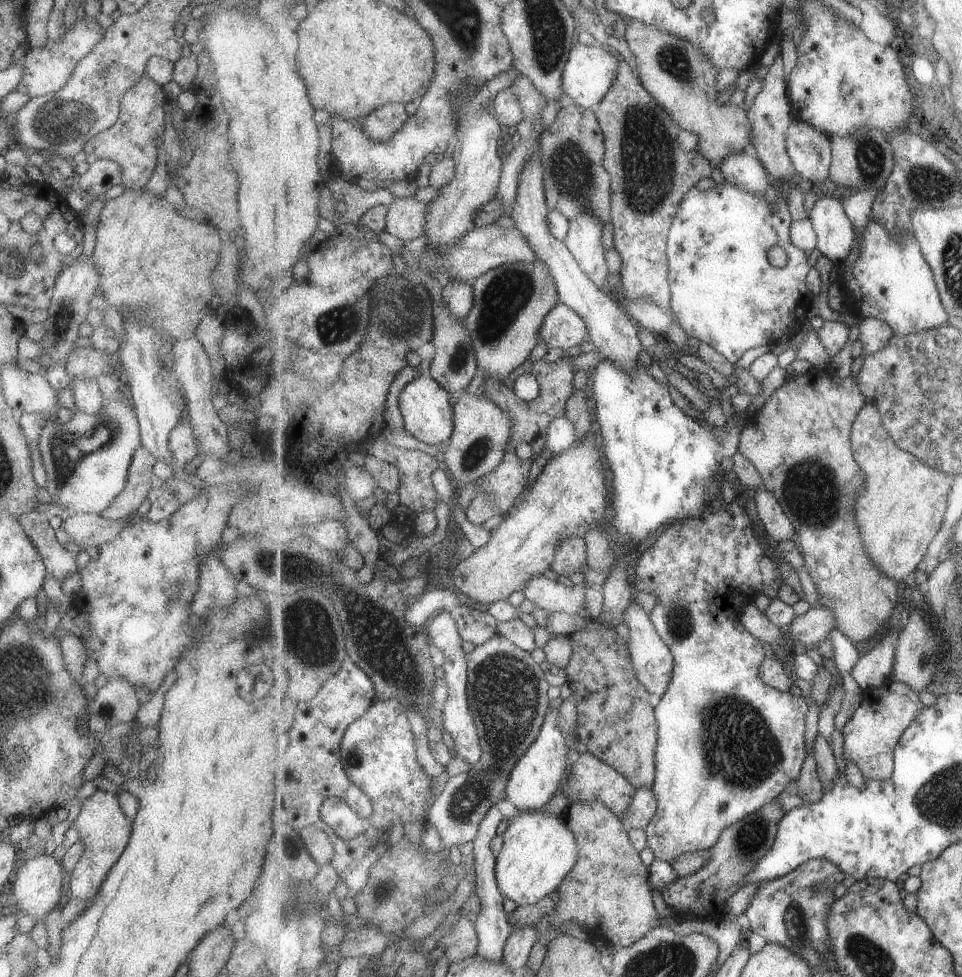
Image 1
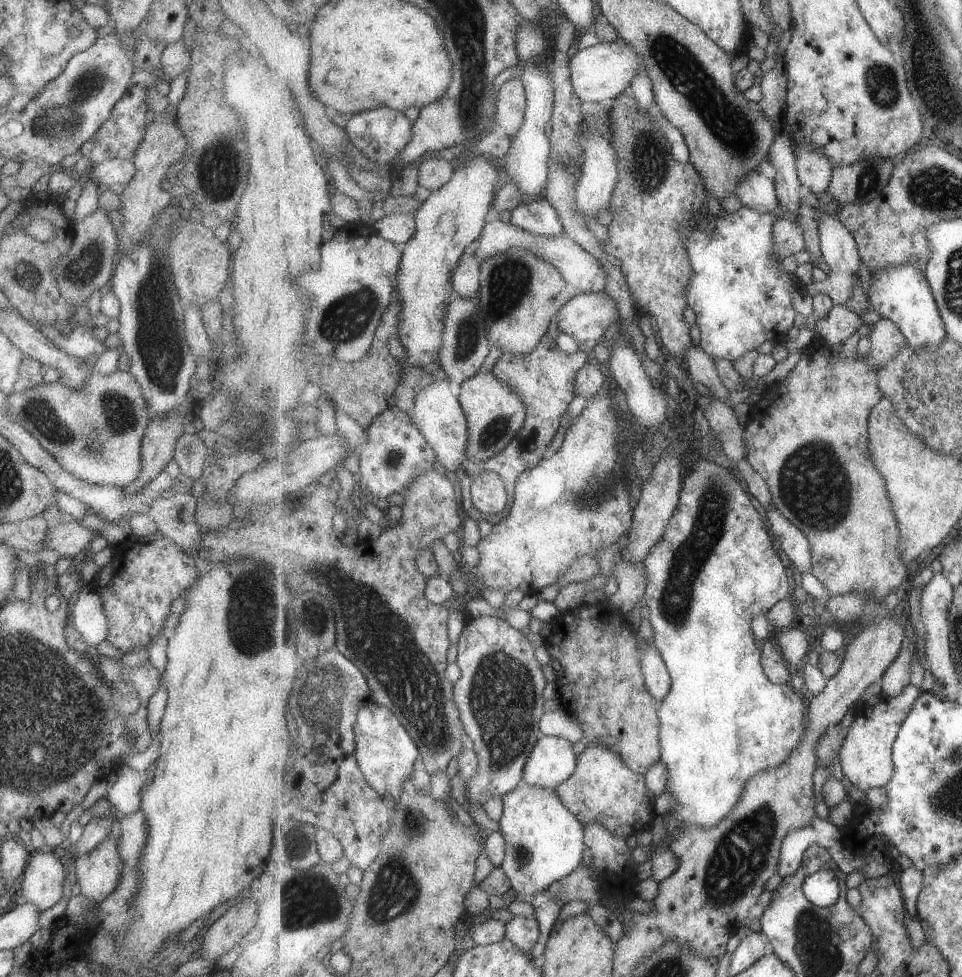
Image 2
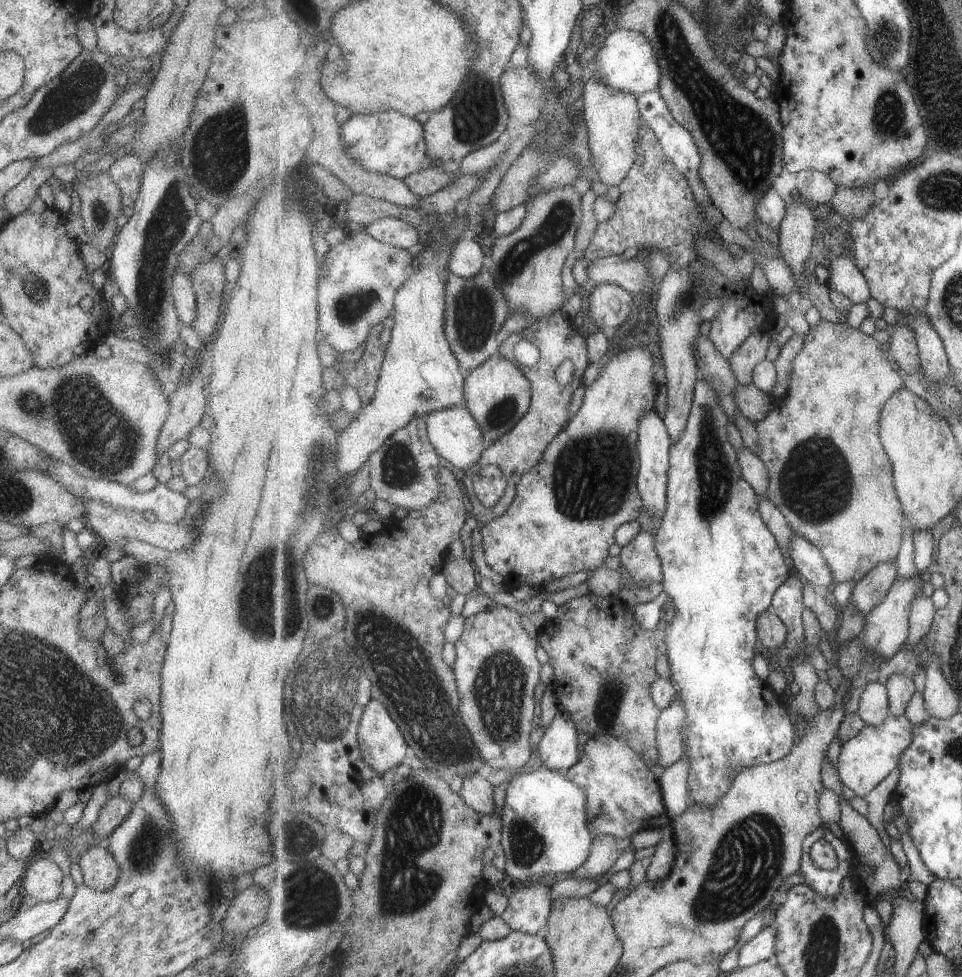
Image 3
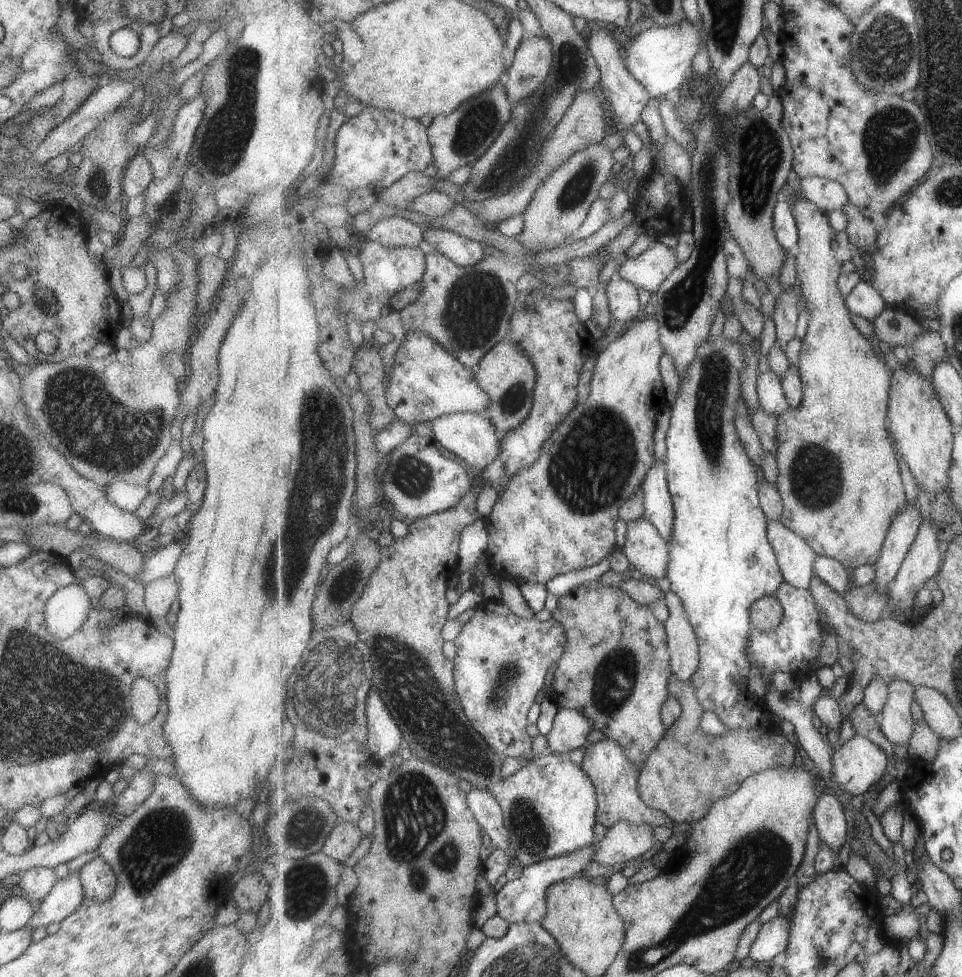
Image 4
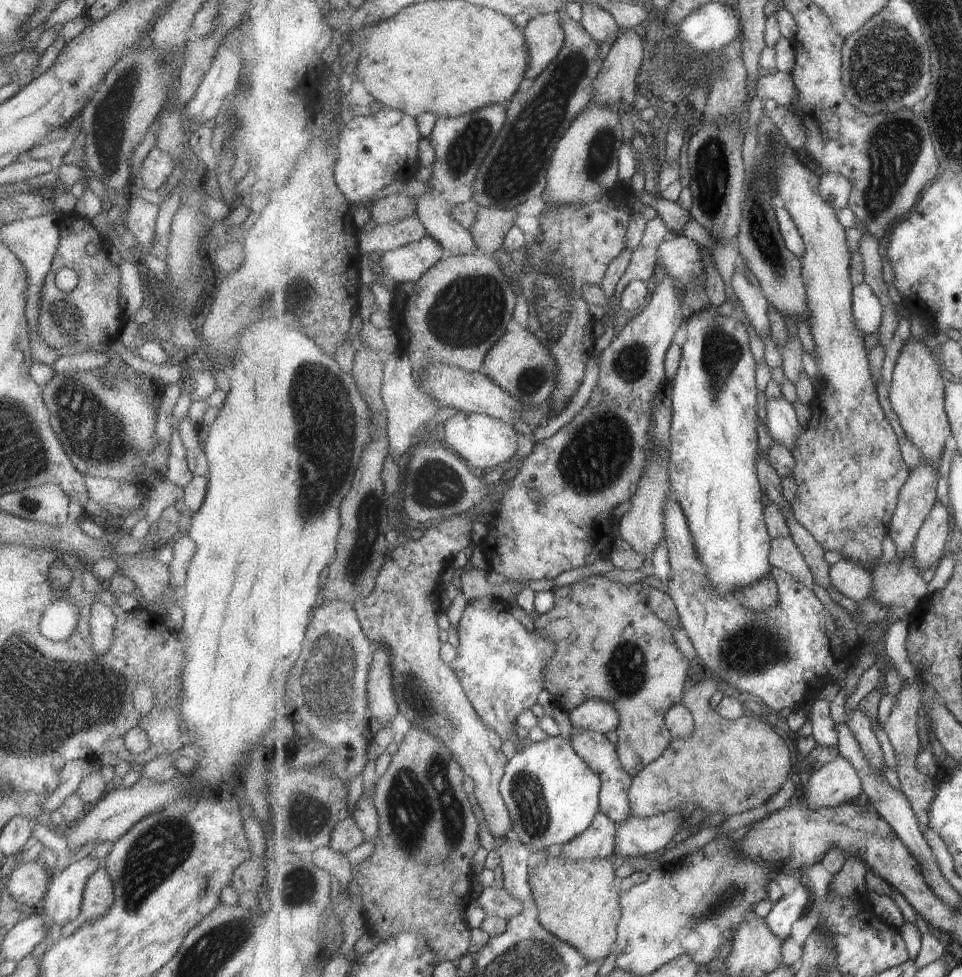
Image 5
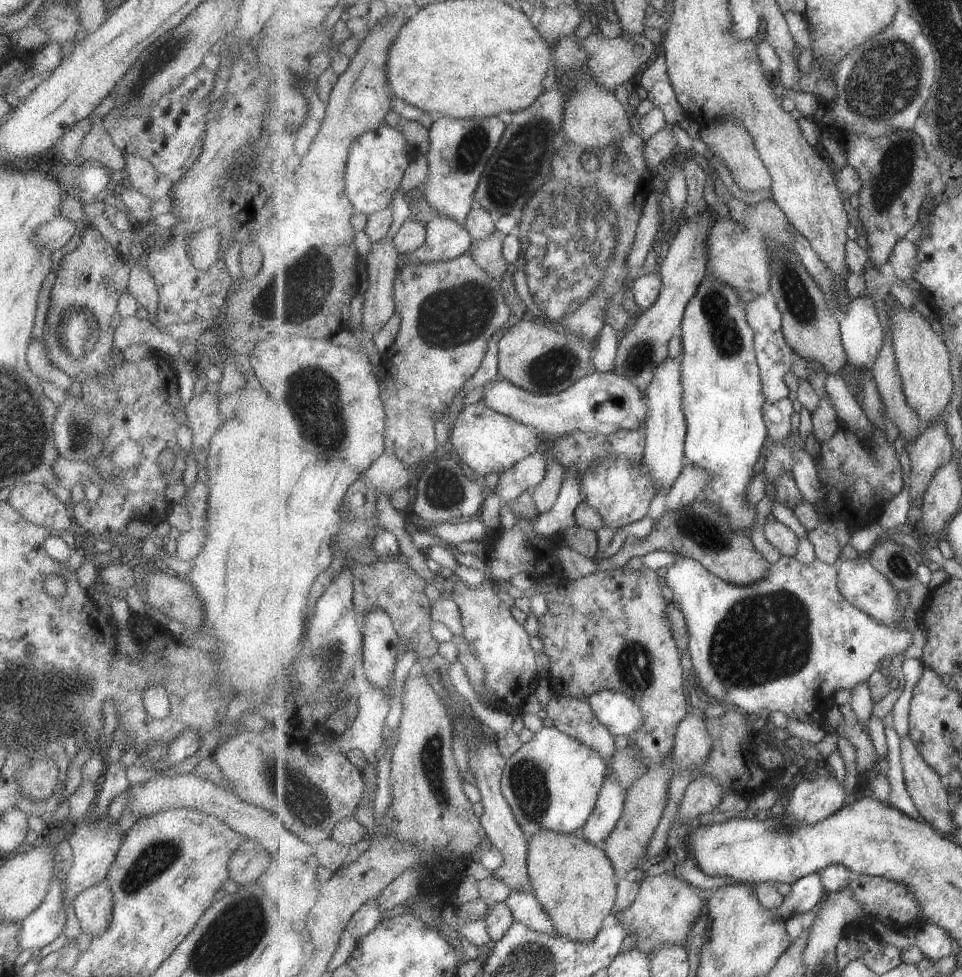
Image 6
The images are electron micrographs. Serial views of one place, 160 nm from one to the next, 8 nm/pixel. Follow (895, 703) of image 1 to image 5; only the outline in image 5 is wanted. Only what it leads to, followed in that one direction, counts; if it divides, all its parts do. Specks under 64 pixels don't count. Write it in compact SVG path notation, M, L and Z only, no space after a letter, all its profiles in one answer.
M842 755L818 766L806 783L806 807L835 807L862 800L863 778L859 770Z

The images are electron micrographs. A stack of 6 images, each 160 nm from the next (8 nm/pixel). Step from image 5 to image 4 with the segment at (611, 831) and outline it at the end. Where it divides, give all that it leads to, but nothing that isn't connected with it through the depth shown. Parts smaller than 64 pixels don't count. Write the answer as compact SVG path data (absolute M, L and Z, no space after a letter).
M589 844L587 848L581 848L579 852L555 856L555 858L543 860L542 863L527 866L520 873L519 879L506 883L496 894L497 913L504 920L507 920L510 925L542 924L545 916L547 916L547 912L549 912L547 907L547 892L549 892L549 888L553 884L561 882L561 880L567 880L581 874L585 870L585 866L594 861L595 854L597 854L595 844Z

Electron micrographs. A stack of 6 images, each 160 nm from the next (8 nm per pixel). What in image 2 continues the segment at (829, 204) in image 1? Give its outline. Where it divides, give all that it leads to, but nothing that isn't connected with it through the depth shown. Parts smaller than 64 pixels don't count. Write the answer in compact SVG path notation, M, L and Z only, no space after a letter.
M830 208L825 210L822 221L819 224L820 228L820 246L822 256L828 265L828 273L824 281L813 282L808 286L807 294L814 297L821 293L829 295L833 299L833 305L844 305L845 302L851 300L853 290L859 282L859 270L861 270L862 258L860 250L853 236L853 233L839 220L836 209Z

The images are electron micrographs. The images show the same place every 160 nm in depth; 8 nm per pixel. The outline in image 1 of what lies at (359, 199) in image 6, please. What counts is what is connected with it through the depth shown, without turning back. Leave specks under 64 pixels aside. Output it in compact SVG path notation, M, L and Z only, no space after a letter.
M389 103L376 108L369 116L359 120L365 128L366 135L376 141L388 141L398 130L401 130L410 119L405 105Z

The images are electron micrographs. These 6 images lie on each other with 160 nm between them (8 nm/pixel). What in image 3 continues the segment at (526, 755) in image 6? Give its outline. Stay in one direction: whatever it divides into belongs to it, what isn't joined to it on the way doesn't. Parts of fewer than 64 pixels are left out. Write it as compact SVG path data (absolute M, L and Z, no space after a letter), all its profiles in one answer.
M539 767L520 775L507 789L502 810L506 874L529 885L547 874L575 873L589 859L595 841L589 828L585 790L549 768Z

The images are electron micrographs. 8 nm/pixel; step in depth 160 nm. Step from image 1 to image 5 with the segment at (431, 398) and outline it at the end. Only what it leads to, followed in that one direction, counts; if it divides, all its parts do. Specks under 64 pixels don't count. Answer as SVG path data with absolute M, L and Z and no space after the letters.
M459 411L444 422L444 444L473 467L482 470L502 468L507 460L511 460L521 446L519 434L513 421L481 413Z

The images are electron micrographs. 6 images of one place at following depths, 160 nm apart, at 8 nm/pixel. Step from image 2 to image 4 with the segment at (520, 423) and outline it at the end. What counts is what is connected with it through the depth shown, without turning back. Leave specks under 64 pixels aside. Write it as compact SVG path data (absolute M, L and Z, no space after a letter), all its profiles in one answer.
M504 339L489 352L477 368L474 369L475 380L489 394L491 406L481 412L495 424L498 436L505 439L507 432L518 428L530 416L534 408L534 395L538 373L534 362L521 348Z

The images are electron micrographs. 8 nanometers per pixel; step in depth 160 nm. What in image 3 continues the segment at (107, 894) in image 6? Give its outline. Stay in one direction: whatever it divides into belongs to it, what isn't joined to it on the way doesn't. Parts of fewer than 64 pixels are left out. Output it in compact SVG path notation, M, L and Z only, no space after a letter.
M102 844L87 850L78 865L83 876L82 885L90 891L113 888L120 875L119 864Z

